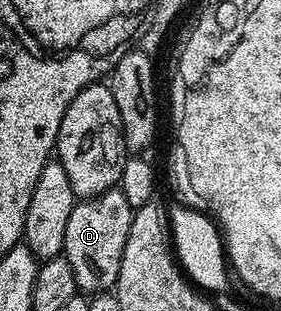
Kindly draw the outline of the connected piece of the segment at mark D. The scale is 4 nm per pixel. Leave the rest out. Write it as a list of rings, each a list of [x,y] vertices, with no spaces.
[[[119,188],[103,190],[91,198],[74,201],[73,211],[67,220],[63,257],[74,269],[75,284],[82,295],[104,294],[116,287],[134,209],[134,206],[127,204],[127,196],[123,196]]]

